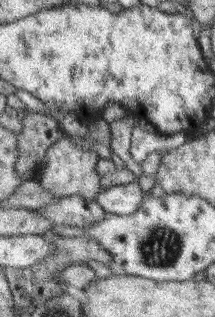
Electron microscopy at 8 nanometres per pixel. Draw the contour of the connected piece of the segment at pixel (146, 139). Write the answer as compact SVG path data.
M137 120L131 135L130 153L136 163L143 163L150 153L156 151L170 151L183 145L187 140L186 132L174 134L161 134L157 131L150 132L141 129Z

